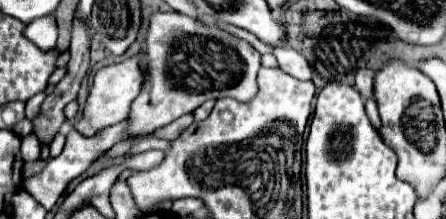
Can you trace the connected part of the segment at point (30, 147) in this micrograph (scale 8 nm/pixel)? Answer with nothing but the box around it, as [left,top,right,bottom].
[20,132,40,162]

